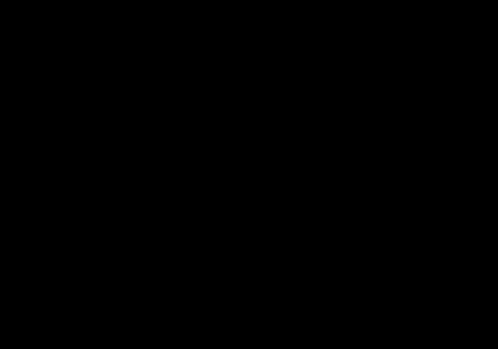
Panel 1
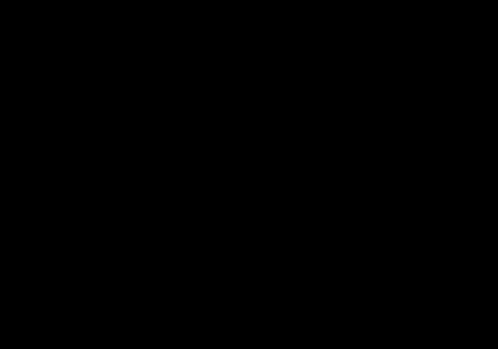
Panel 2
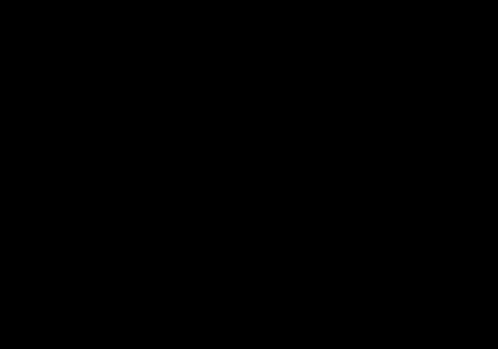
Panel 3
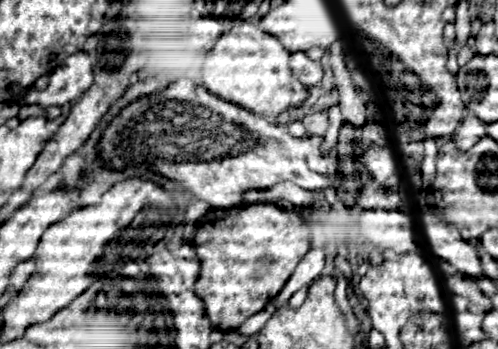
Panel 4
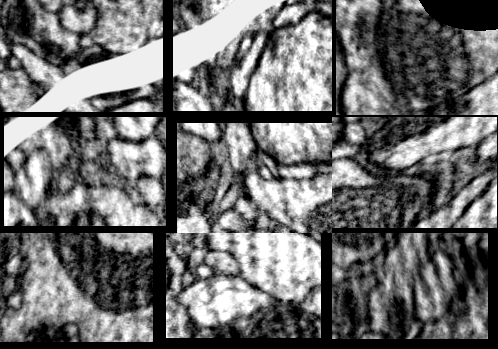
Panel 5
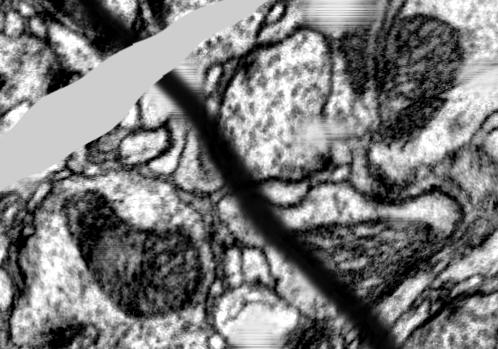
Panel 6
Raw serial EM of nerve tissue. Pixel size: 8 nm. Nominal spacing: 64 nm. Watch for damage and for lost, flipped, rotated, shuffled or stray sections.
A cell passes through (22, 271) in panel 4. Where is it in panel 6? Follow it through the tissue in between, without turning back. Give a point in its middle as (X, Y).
(497, 118)

